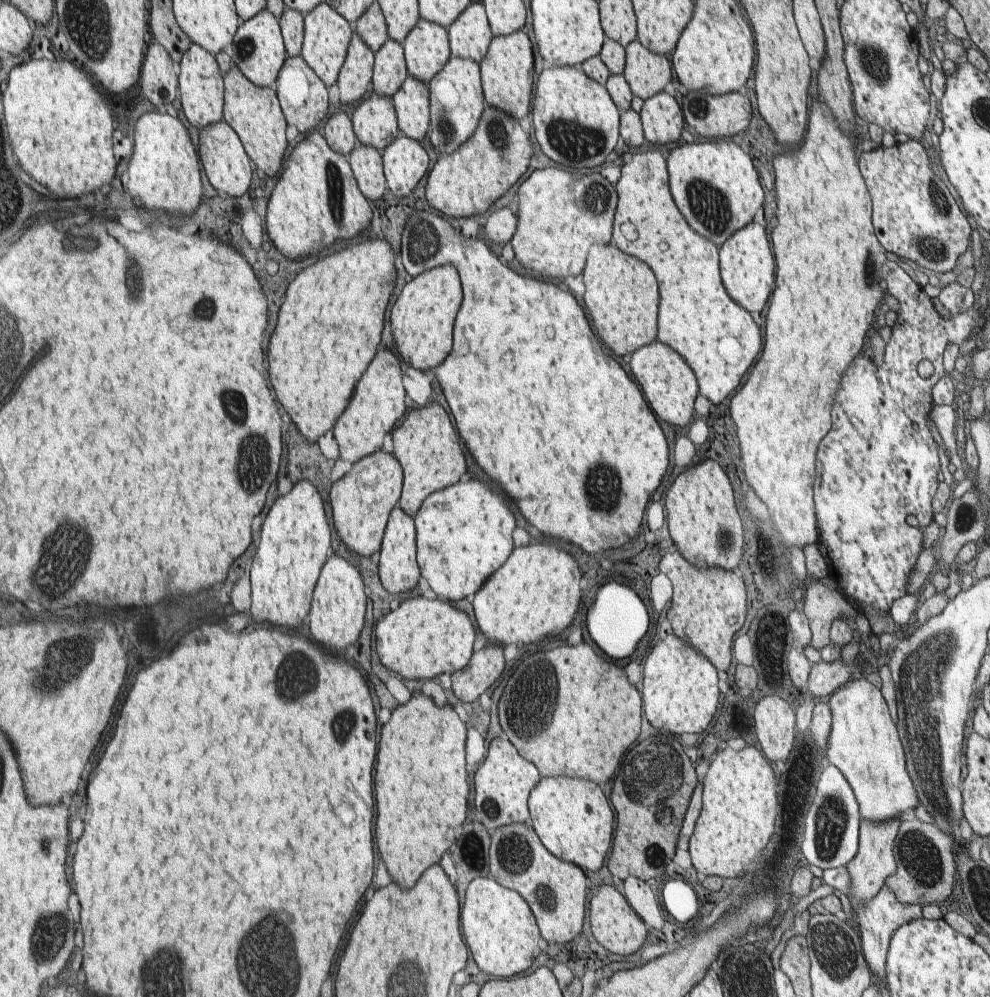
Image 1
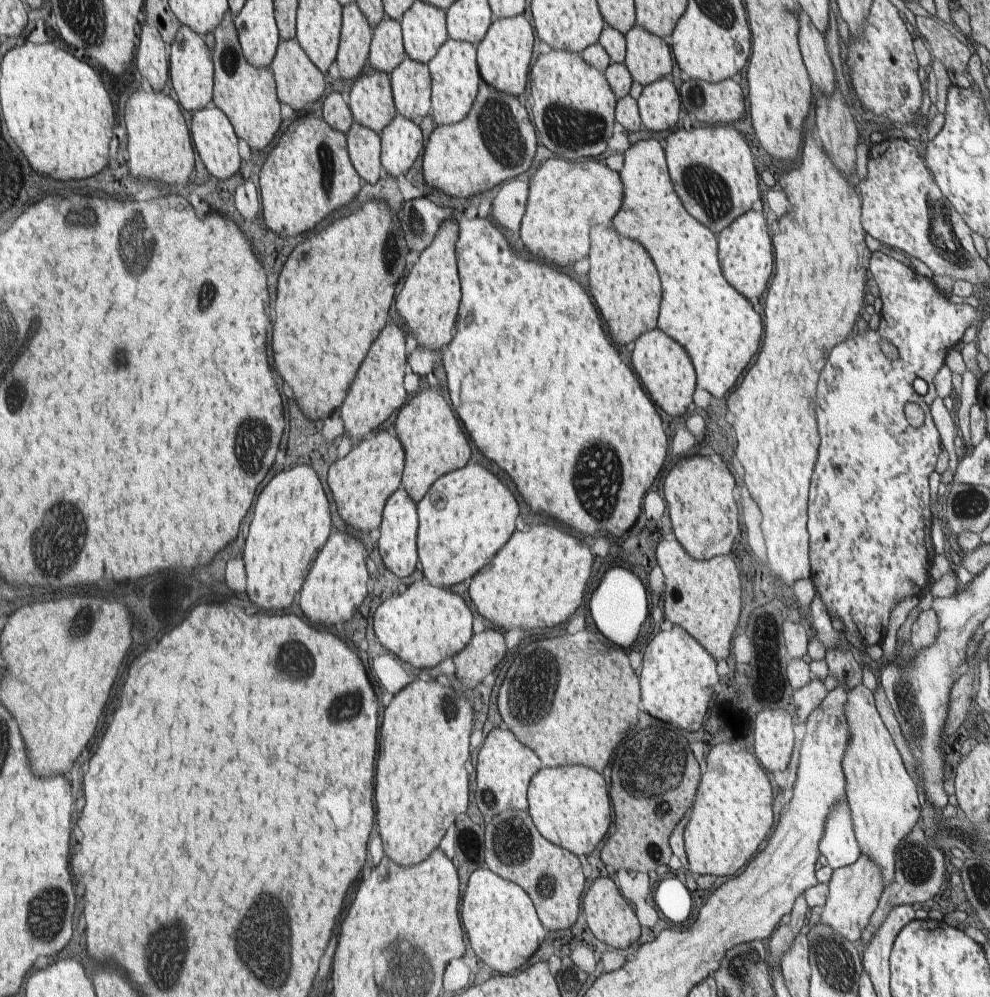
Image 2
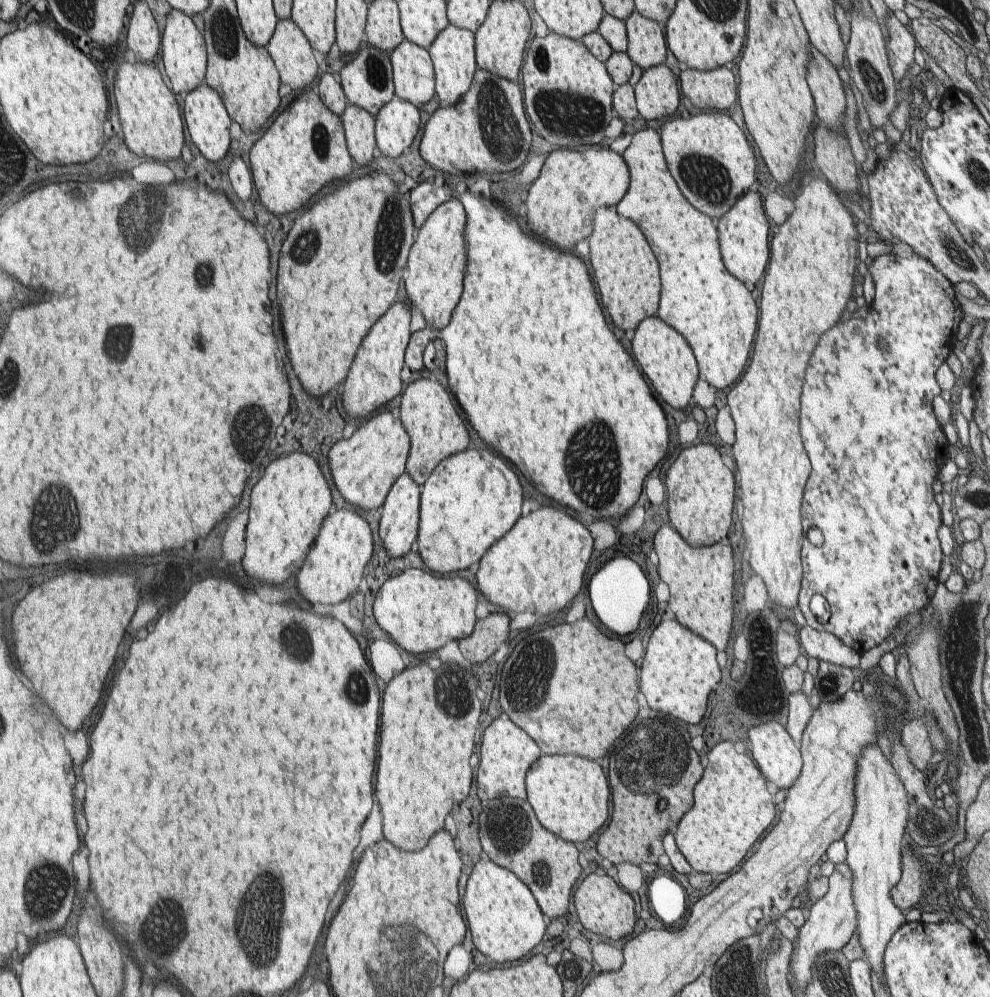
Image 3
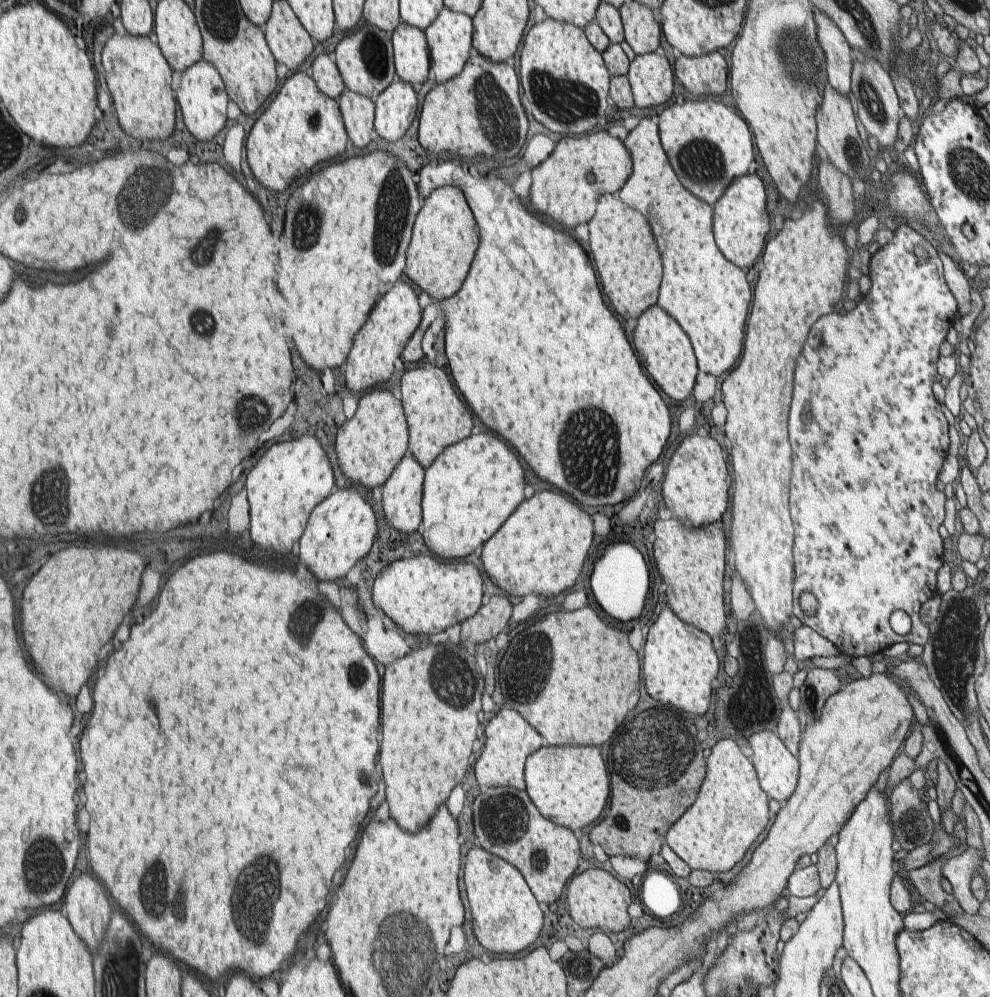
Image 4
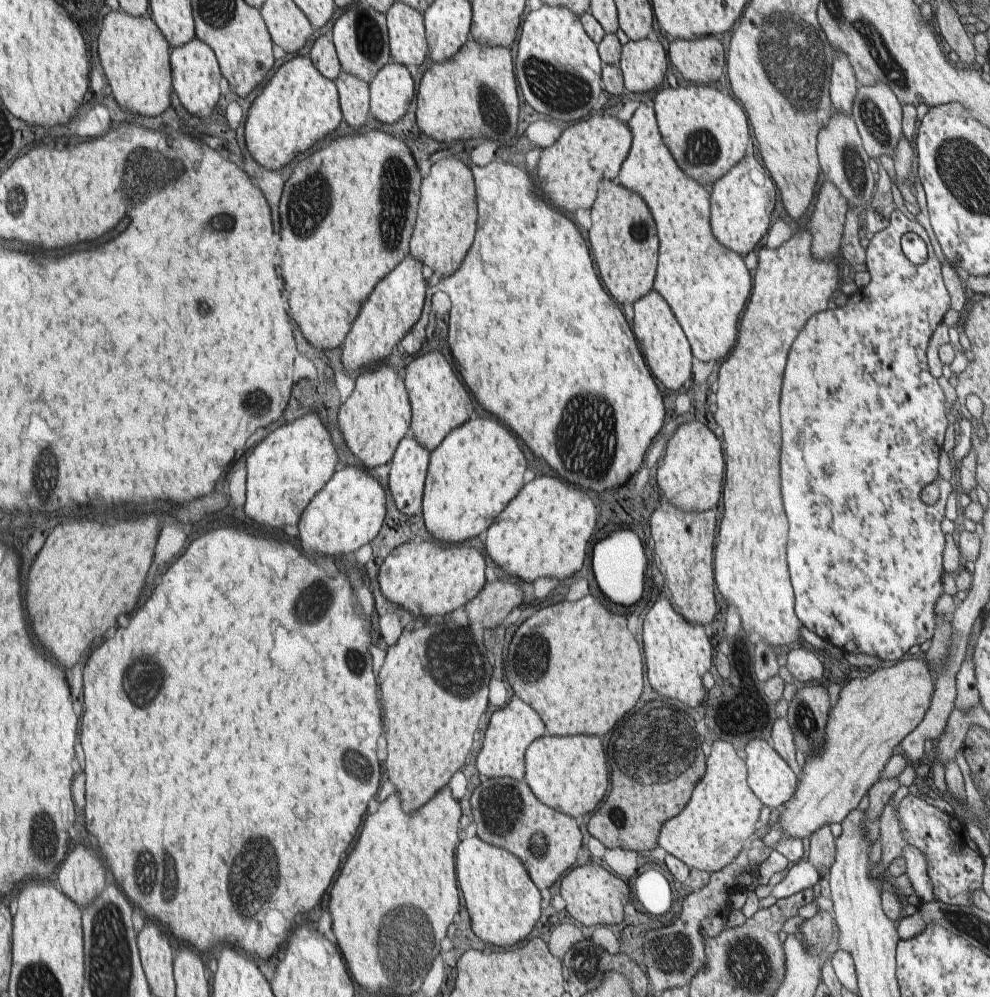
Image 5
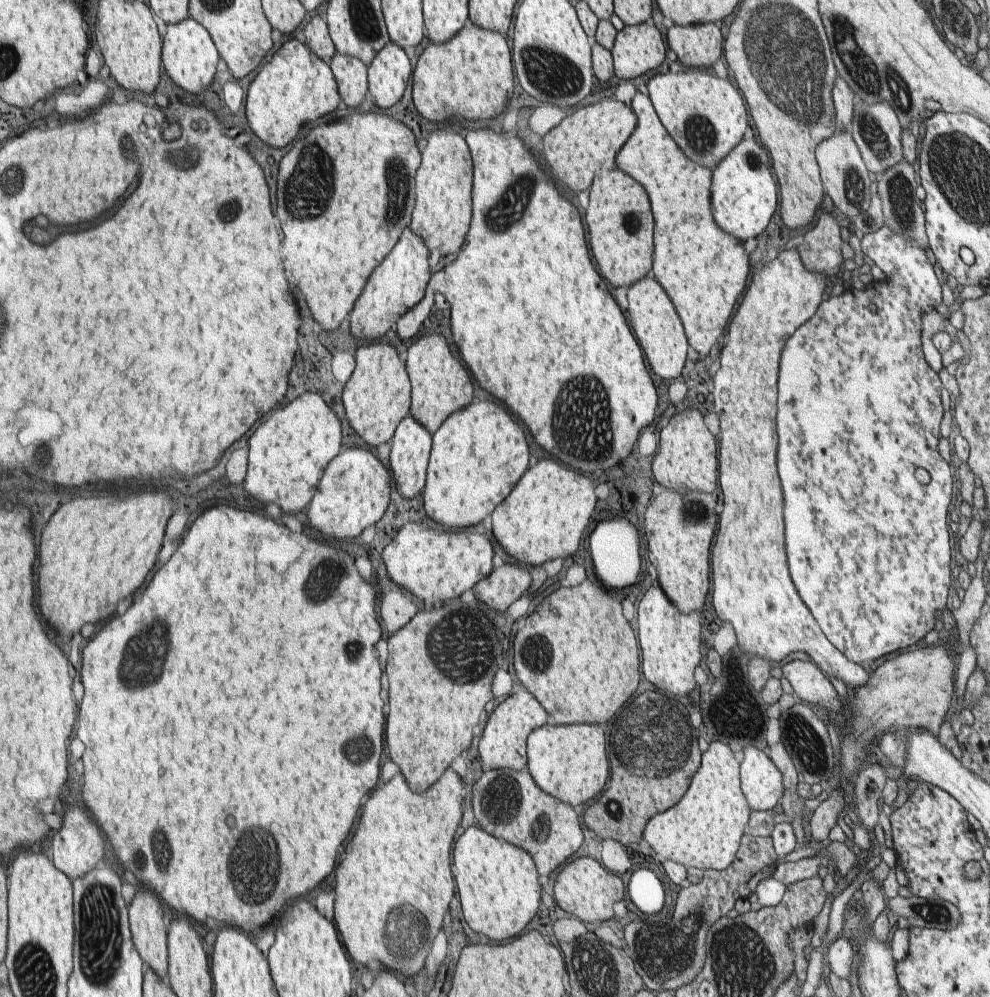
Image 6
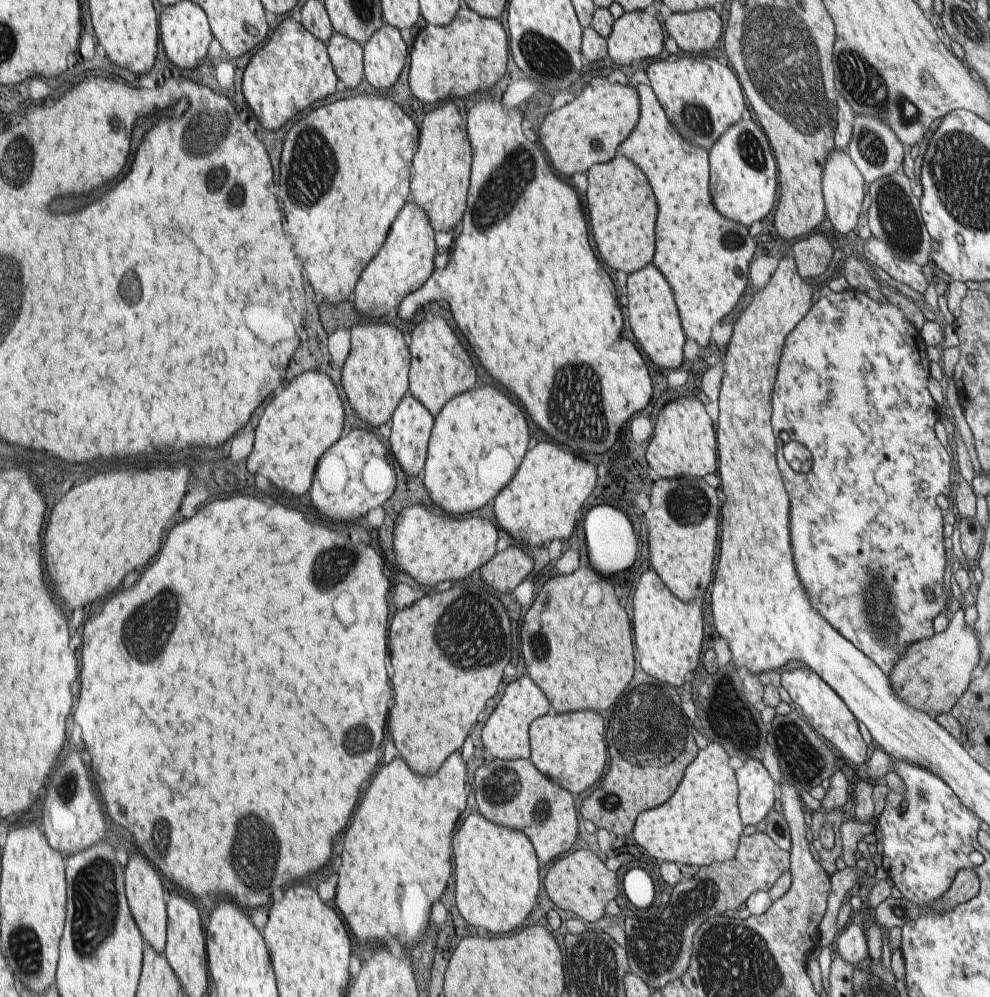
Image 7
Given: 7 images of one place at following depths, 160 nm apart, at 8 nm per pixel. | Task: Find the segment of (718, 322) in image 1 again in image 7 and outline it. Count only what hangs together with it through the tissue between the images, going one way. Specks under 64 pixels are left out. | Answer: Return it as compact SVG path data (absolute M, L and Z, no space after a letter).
M634 86L640 96L640 122L632 134L618 148L618 154L628 157L637 164L647 176L657 197L657 221L655 224L654 266L666 276L675 294L675 300L685 325L686 336L706 348L710 342L713 326L730 314L738 298L748 286L750 260L756 252L756 242L750 238L748 227L723 217L713 204L713 196L708 190L708 152L684 140L683 136L668 120L665 109L657 99L652 86Z

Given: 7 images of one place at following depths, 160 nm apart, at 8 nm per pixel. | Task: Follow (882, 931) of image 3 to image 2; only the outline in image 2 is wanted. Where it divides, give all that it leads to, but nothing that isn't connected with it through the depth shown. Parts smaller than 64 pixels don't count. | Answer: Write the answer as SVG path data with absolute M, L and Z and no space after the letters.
M859 685L847 692L846 720L850 728L850 742L841 766L852 814L849 823L861 854L868 856L882 870L882 888L886 888L894 880L900 840L906 838L921 820L923 802L919 802L919 787L906 770L892 736L878 714L875 694L866 686Z

